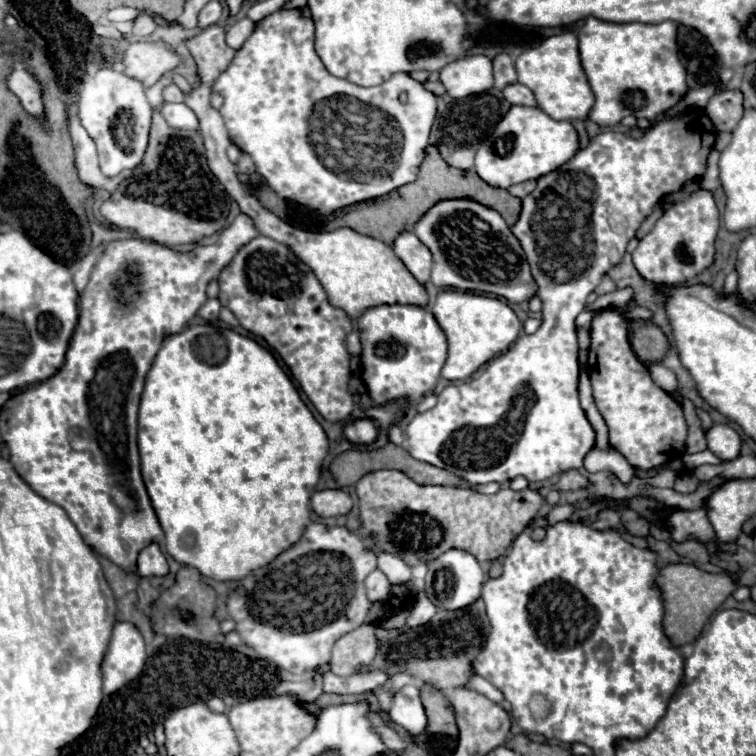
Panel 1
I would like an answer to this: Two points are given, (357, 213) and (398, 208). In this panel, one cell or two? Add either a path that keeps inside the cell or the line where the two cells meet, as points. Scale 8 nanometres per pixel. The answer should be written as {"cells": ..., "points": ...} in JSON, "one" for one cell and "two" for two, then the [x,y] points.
{"cells":"one","points":[[378,212]]}

